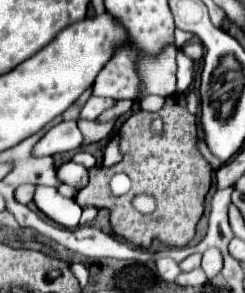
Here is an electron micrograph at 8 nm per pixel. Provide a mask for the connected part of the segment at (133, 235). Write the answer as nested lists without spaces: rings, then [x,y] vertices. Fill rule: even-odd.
[[[185,94],[167,96],[165,106],[155,114],[139,110],[121,126],[121,136],[123,136],[121,138],[123,160],[113,168],[93,166],[89,184],[83,190],[79,190],[79,194],[75,198],[77,204],[81,208],[85,208],[85,206],[107,208],[111,212],[113,234],[133,242],[135,246],[151,248],[151,244],[155,240],[165,246],[175,246],[175,248],[187,246],[191,242],[191,238],[195,236],[195,226],[203,214],[203,200],[211,186],[213,168],[197,150],[197,118],[193,114],[189,114]],[[155,118],[163,120],[161,134],[153,134],[153,130],[151,130],[151,122]],[[109,170],[125,170],[125,174],[129,174],[129,178],[133,180],[129,194],[125,194],[125,196],[113,196],[113,192],[95,194],[95,174],[99,178],[99,188],[109,188]],[[137,194],[151,194],[157,202],[155,212],[139,214],[131,204]],[[115,208],[119,210],[121,218],[135,218],[135,222],[137,220],[139,222],[165,220],[165,224],[113,224]],[[175,216],[179,216],[179,224],[169,224]]]

